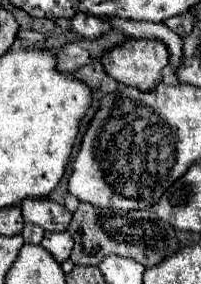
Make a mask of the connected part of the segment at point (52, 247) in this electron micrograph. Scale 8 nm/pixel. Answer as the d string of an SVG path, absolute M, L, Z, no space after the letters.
M47 231L43 237L43 247L55 257L57 263L63 263L71 255L73 241L71 241L71 235L67 231L63 231L63 233L49 233Z

